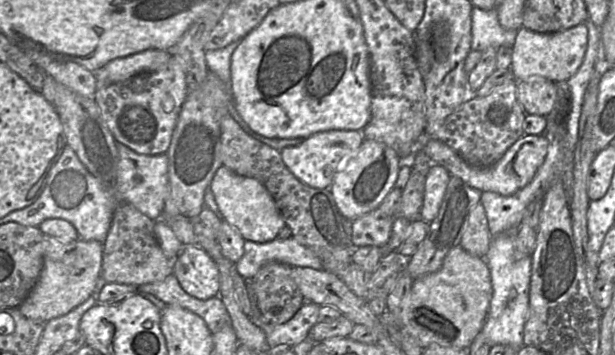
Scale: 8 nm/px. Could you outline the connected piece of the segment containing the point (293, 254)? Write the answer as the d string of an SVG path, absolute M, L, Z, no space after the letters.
M277 237L265 243L245 240L243 255L235 263L235 269L245 280L251 280L264 265L272 262L323 270L315 253L293 237L284 240Z

